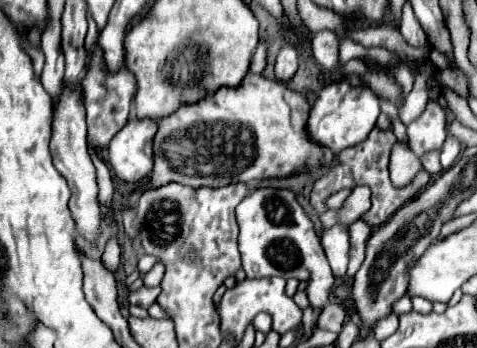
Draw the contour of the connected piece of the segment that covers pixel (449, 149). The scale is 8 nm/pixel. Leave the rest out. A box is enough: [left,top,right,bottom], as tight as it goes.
[441,136,461,170]

